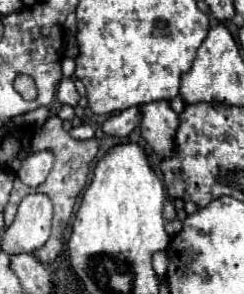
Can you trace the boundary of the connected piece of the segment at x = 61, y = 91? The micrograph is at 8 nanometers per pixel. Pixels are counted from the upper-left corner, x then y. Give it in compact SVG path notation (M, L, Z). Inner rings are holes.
M63 77L61 83L59 83L59 89L57 89L57 99L63 103L63 105L71 105L71 107L77 107L77 101L79 101L79 93L75 89L75 83L71 77Z

